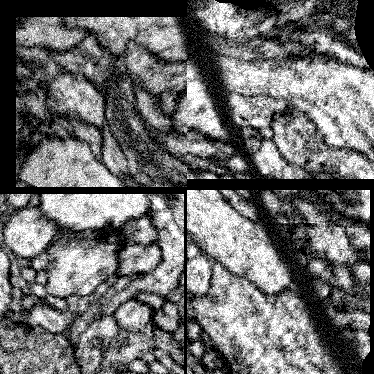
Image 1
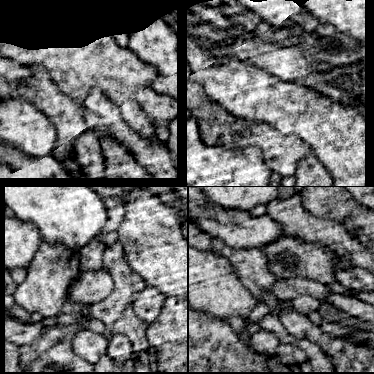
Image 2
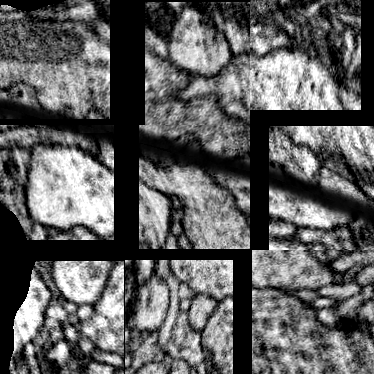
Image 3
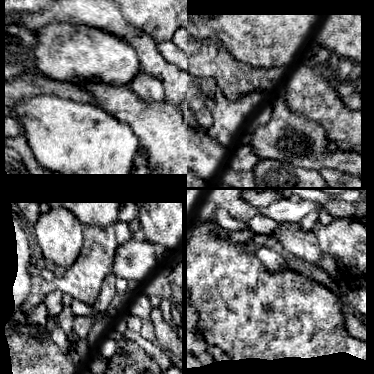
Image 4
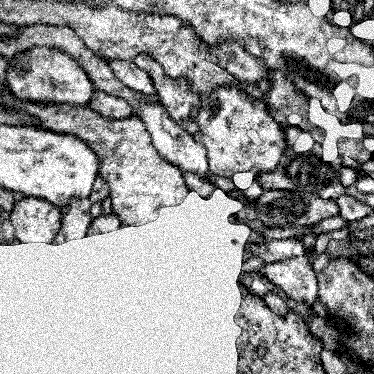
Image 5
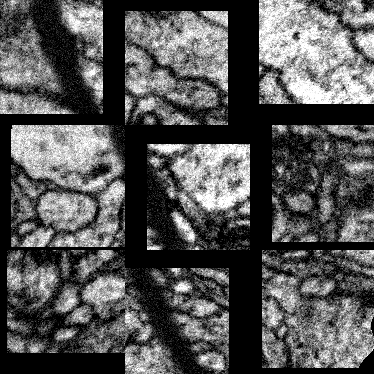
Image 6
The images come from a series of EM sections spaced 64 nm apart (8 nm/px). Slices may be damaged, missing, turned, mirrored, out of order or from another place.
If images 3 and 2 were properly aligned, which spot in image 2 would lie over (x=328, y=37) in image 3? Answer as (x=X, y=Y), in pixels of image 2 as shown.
(x=356, y=84)

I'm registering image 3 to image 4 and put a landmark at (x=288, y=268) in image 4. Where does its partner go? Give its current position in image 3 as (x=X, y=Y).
(x=346, y=328)

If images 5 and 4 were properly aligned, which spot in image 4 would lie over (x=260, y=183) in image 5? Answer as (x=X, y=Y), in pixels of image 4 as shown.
(x=250, y=153)

